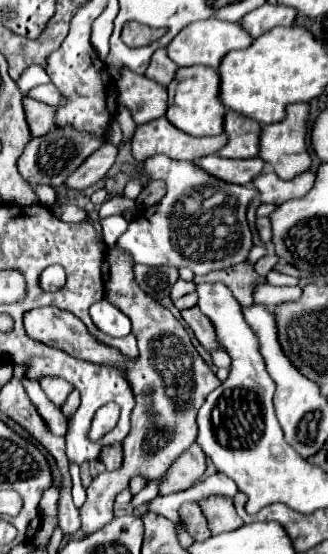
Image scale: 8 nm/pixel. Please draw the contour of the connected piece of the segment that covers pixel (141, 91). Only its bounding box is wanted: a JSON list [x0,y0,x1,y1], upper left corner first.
[118,70,166,124]

